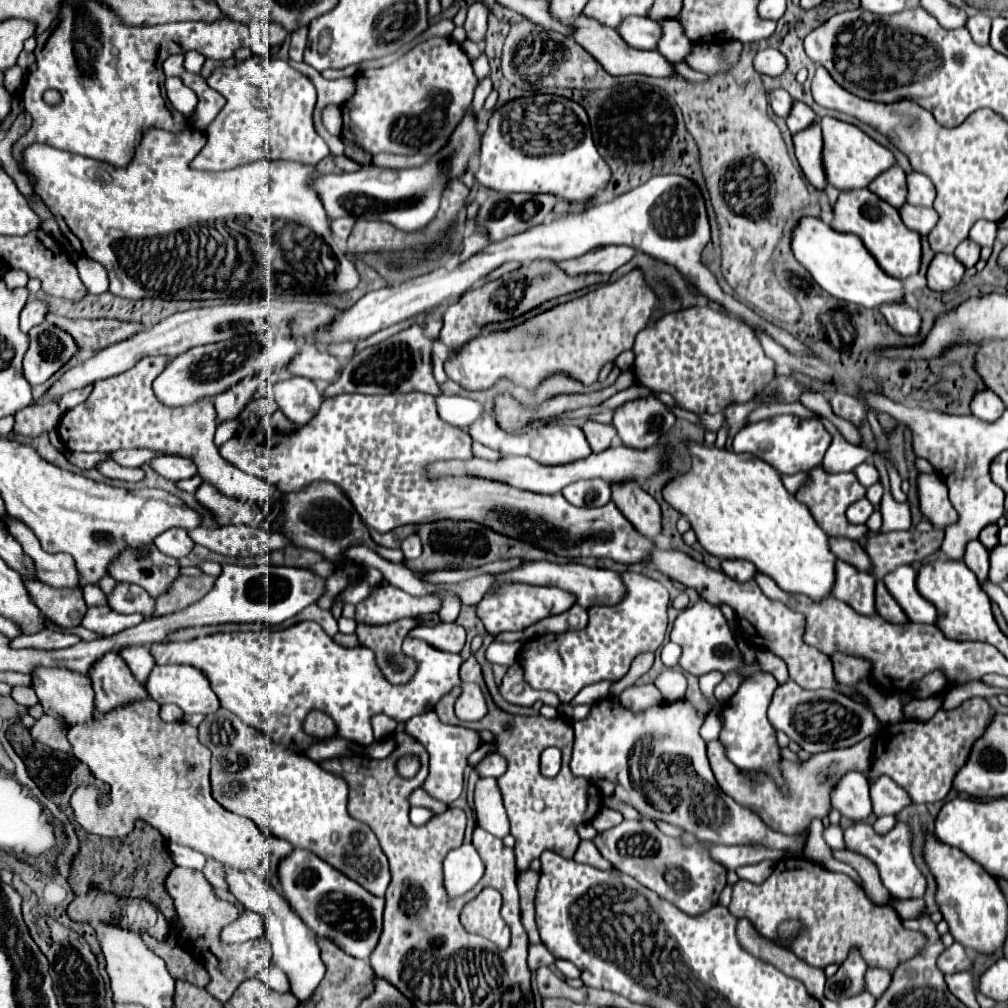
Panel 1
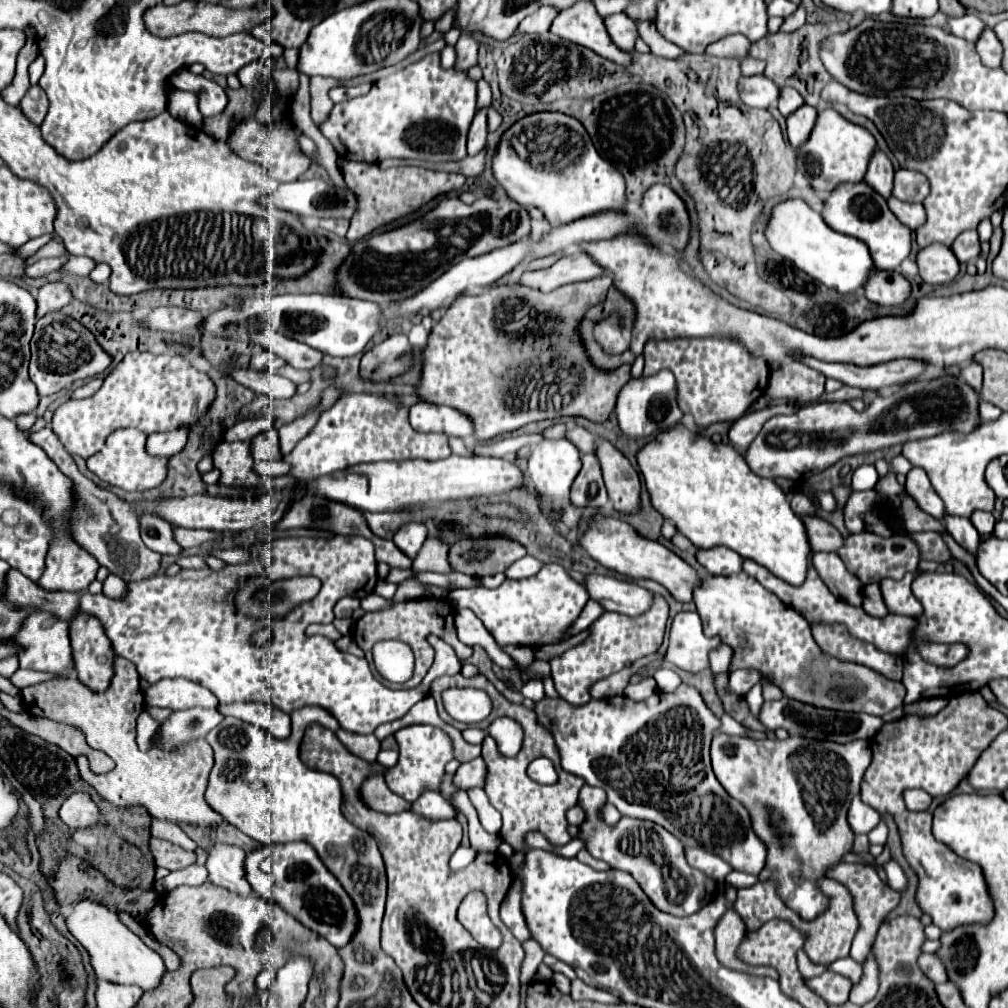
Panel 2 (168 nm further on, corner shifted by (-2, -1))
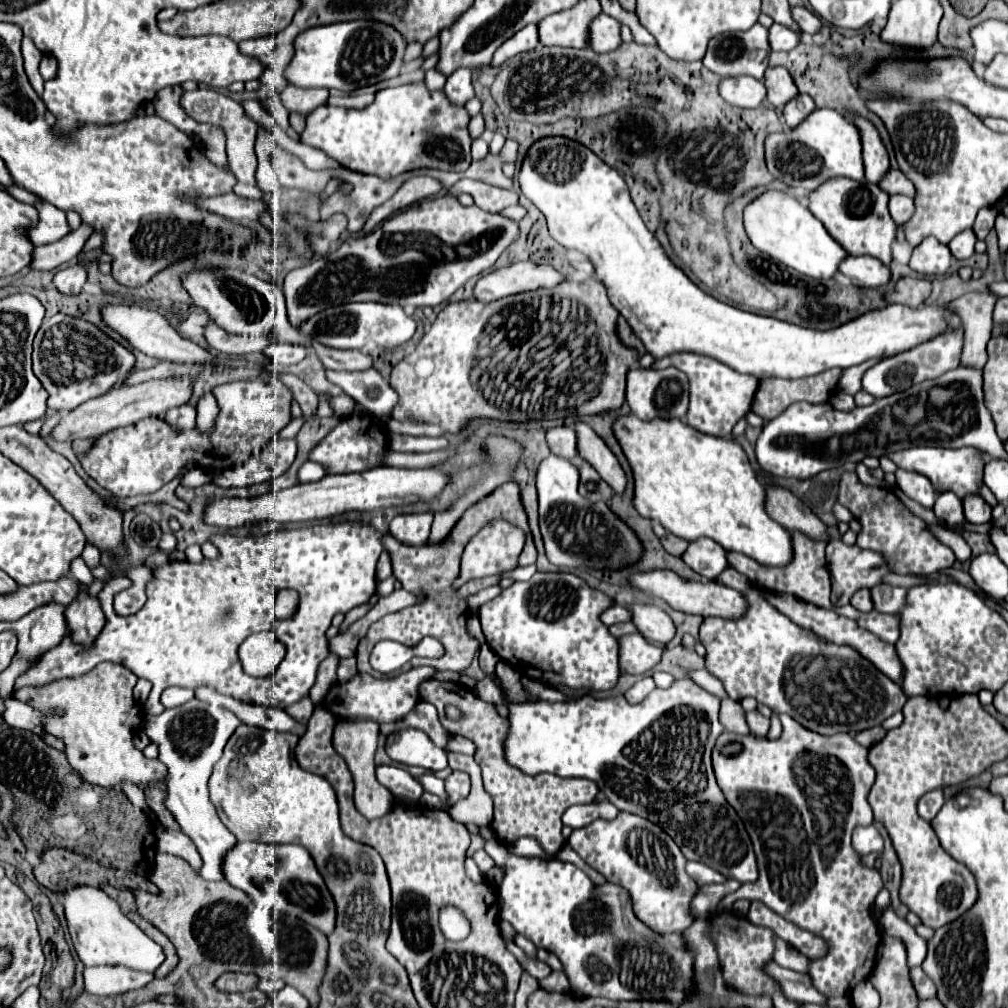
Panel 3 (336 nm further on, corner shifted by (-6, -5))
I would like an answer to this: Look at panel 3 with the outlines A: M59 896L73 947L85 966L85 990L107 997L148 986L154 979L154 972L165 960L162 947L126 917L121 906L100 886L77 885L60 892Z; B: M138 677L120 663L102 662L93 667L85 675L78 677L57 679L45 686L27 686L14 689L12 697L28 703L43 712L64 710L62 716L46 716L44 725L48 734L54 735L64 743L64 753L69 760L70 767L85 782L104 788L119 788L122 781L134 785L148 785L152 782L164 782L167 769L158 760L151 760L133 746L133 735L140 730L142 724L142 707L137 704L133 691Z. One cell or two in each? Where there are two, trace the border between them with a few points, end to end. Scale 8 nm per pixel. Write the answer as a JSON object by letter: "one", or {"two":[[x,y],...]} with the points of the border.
{"A":{"two":[[85,967],[101,964],[126,965],[133,969],[142,969],[153,974]]},"B":"one"}

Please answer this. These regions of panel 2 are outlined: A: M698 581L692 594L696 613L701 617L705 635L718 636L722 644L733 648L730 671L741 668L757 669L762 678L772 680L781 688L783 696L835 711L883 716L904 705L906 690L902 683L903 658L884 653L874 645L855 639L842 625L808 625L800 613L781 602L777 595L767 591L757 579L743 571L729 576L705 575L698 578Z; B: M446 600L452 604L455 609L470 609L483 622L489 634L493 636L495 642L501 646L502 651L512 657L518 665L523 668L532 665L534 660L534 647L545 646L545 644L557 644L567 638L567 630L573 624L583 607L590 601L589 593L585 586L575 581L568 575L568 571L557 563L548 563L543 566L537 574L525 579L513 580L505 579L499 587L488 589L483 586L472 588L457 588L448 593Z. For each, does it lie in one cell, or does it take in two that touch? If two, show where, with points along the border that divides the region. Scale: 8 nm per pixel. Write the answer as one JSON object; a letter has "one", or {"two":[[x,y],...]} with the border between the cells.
{"A":{"two":[[812,626],[812,637],[826,654],[845,662],[869,666],[889,678],[901,680]]},"B":{"two":[[501,647],[509,643],[531,645],[533,647]]}}

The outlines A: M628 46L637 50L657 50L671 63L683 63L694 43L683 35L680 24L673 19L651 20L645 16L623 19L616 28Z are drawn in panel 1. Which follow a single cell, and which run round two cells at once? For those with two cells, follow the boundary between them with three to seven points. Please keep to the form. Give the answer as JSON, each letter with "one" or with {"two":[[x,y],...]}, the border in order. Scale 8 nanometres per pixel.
{"A":{"two":[[658,21],[659,37],[654,49]]}}

